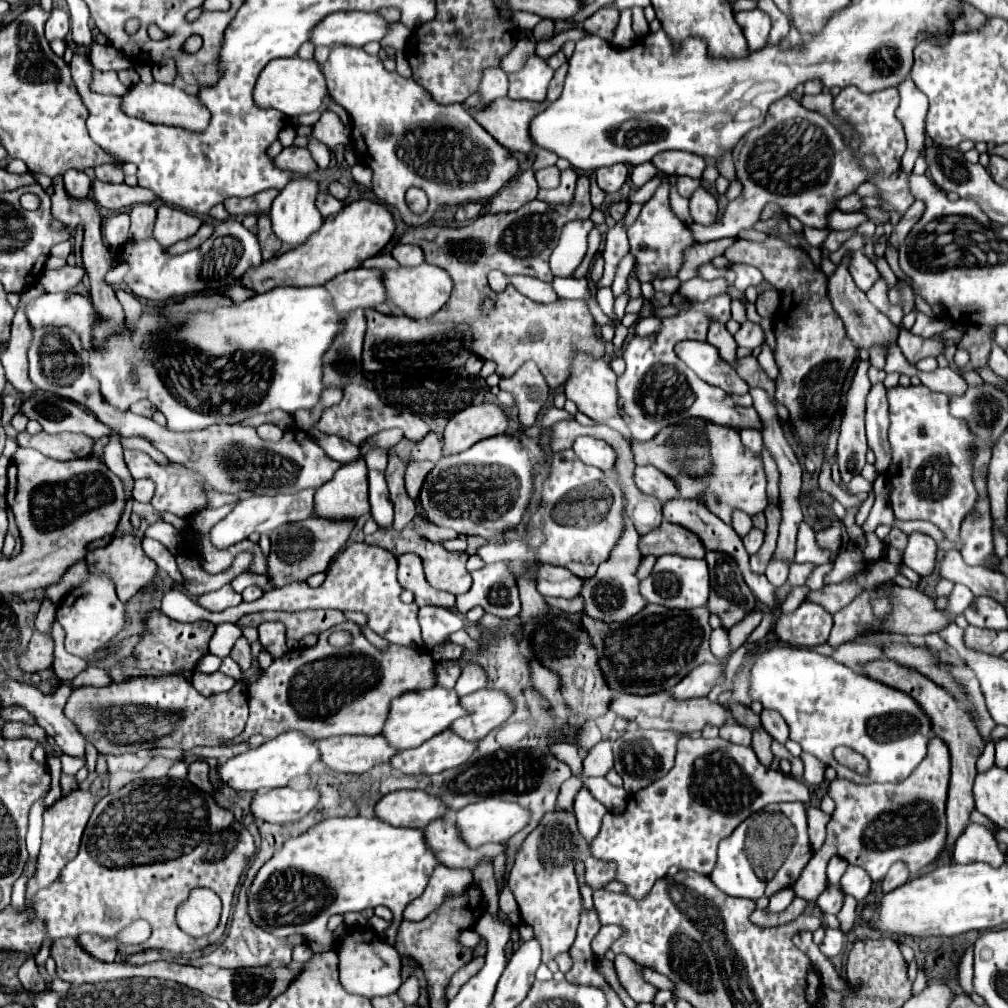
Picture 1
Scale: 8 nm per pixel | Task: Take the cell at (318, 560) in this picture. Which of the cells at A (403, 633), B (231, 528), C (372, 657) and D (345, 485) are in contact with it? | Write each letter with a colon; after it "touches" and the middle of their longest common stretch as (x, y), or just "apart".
A: touches (290, 583)
B: touches (291, 522)
C: apart
D: touches (335, 518)

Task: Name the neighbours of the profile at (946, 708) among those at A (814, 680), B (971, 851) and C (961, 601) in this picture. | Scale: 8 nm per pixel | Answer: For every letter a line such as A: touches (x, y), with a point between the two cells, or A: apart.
A: touches (906, 694)
B: touches (957, 838)
C: apart

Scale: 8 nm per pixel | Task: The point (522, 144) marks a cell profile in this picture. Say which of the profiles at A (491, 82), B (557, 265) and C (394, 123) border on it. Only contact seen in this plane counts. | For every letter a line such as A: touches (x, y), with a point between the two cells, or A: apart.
A: touches (492, 101)
B: apart
C: touches (489, 133)

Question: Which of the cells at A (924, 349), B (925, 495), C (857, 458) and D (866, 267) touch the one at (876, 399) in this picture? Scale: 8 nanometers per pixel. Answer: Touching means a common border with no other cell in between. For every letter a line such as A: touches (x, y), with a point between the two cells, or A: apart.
A: apart
B: touches (887, 431)
C: touches (864, 417)
D: apart

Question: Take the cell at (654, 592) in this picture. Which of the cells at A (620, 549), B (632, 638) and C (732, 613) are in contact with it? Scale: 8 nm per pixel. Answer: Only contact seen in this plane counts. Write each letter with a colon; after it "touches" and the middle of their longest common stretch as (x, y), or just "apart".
A: touches (640, 592)
B: touches (674, 608)
C: touches (709, 581)

